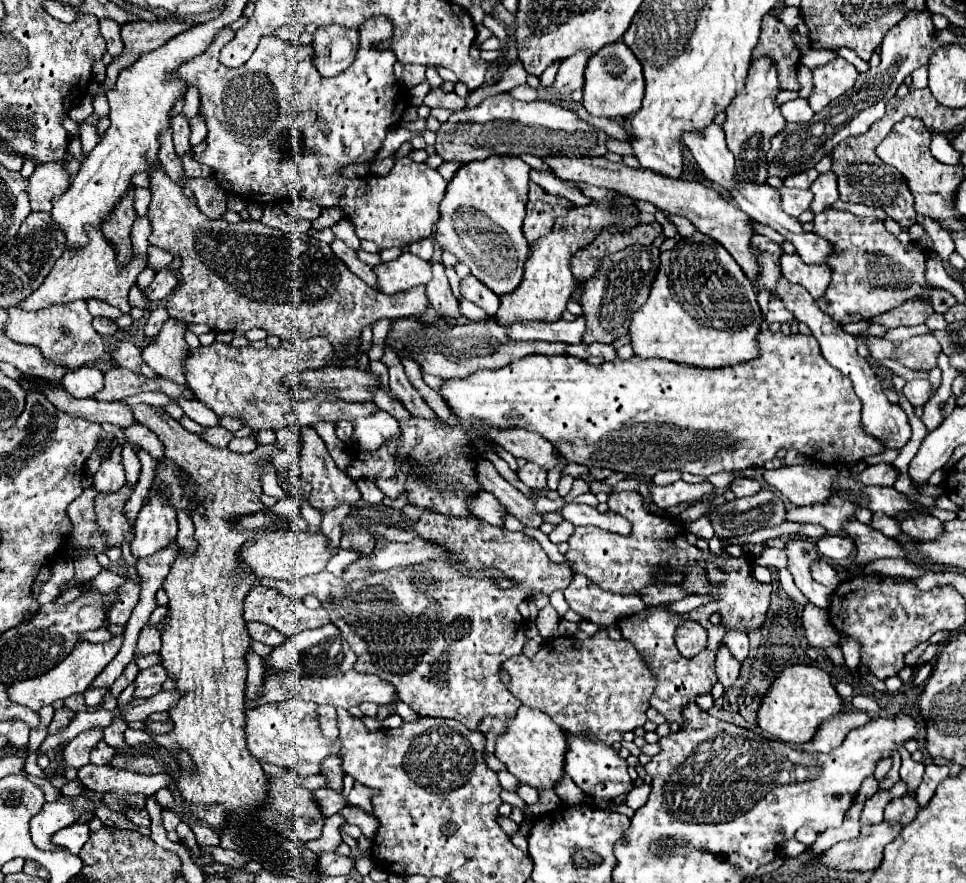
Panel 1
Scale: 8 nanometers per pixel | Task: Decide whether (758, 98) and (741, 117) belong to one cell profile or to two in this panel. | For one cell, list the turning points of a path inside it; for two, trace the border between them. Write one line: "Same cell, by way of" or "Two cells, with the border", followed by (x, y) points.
Same cell, by way of (753, 113)

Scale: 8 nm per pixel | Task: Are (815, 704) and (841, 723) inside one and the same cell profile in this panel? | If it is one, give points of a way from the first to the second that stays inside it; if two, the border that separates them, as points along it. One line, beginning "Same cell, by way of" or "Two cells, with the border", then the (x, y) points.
Two cells, with the border (799, 747), (813, 739), (816, 735), (816, 730), (826, 718), (839, 714), (847, 708)

